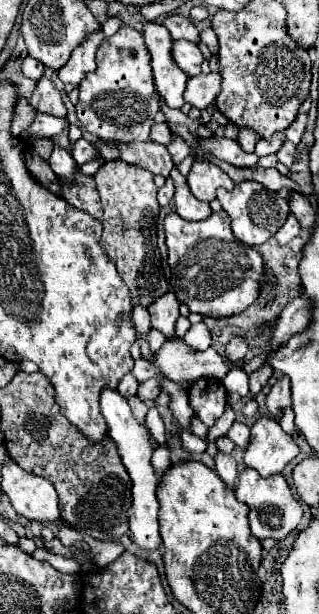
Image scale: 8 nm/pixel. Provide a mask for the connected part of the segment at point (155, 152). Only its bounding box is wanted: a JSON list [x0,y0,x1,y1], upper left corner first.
[95,141,173,179]

